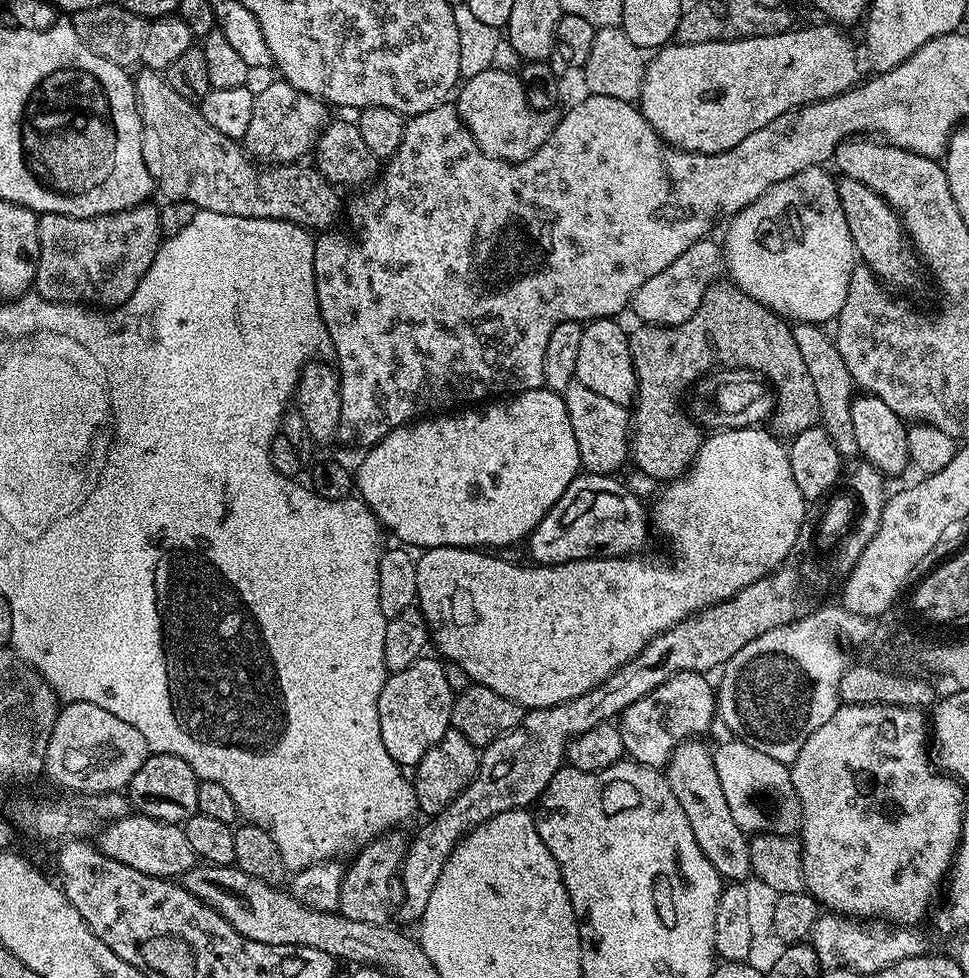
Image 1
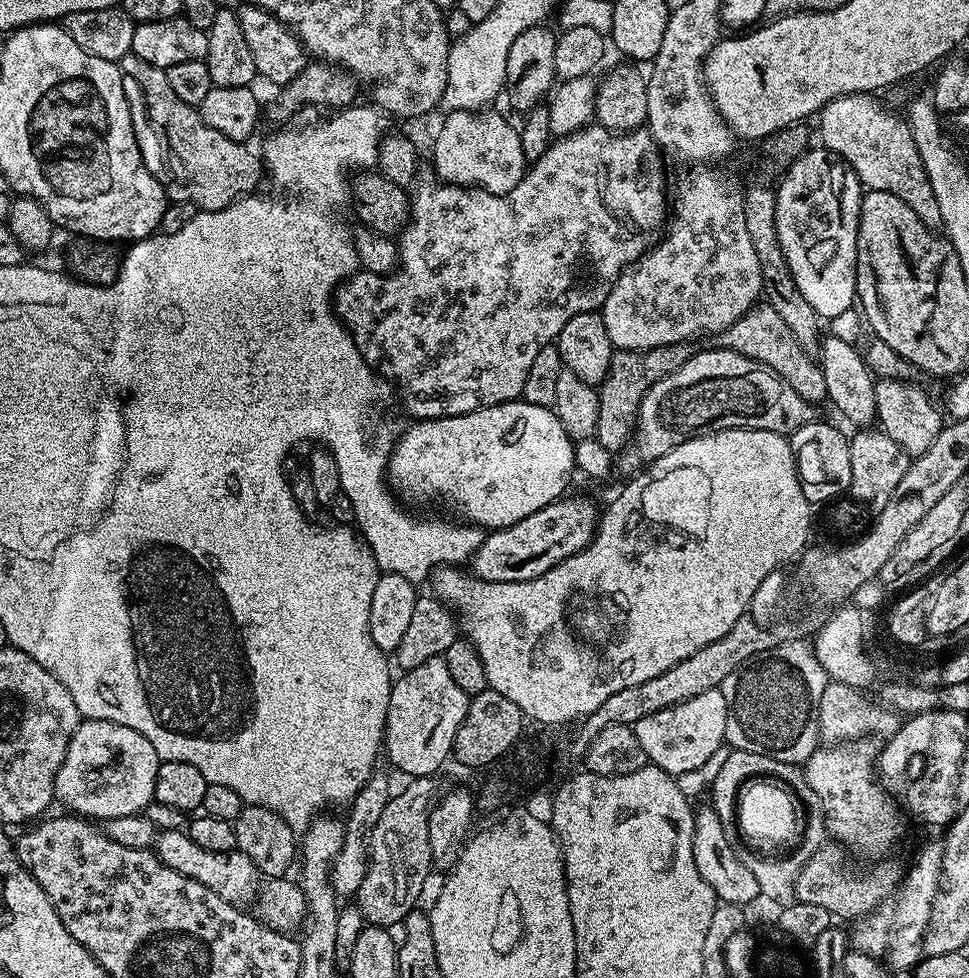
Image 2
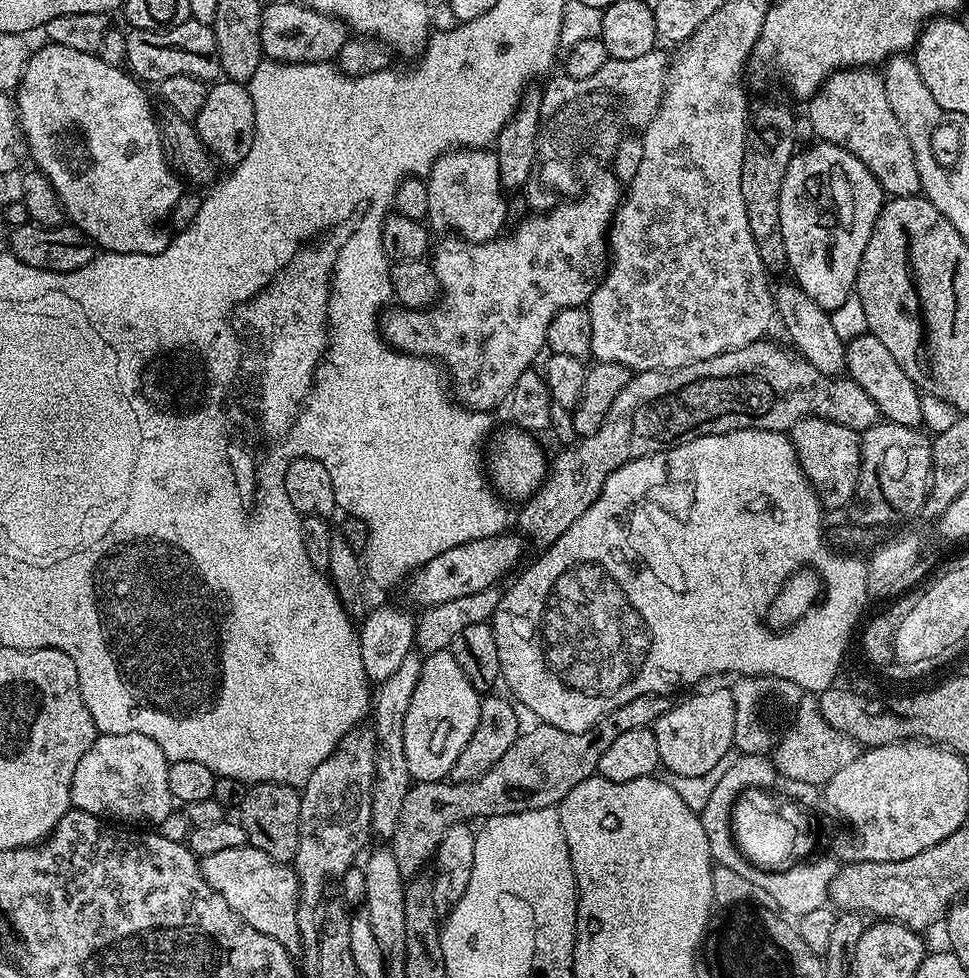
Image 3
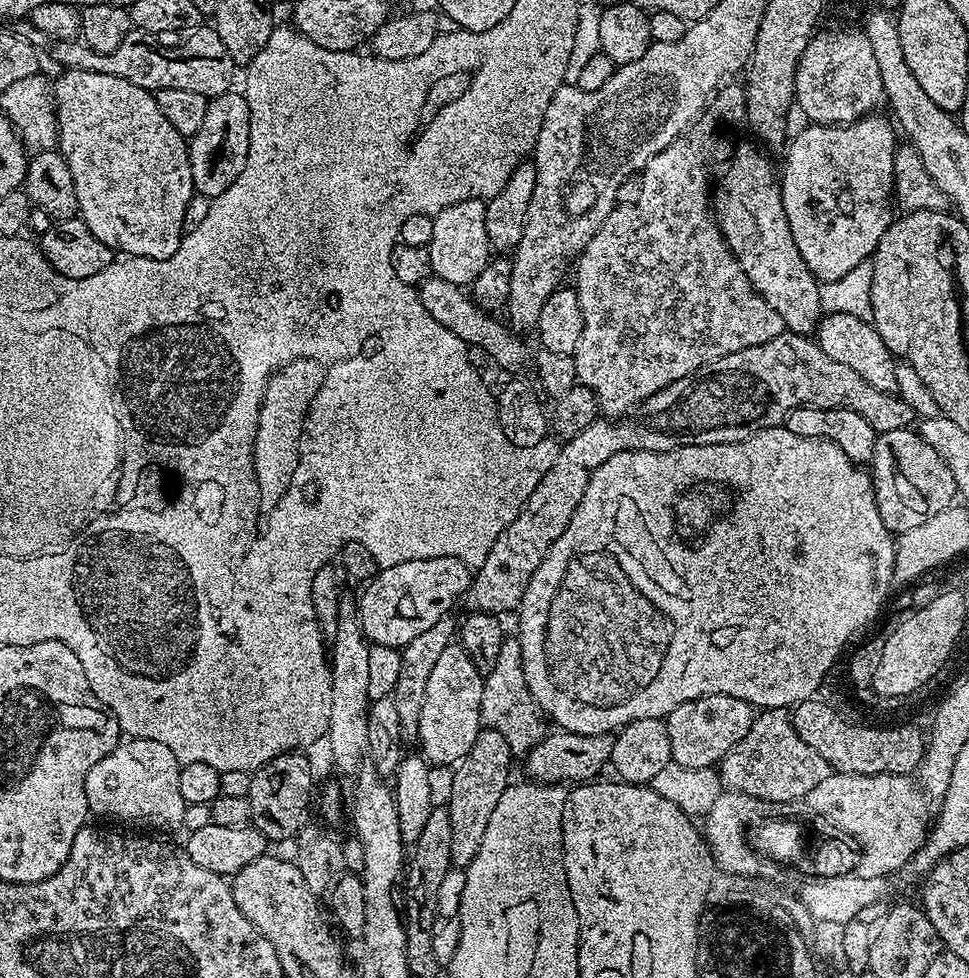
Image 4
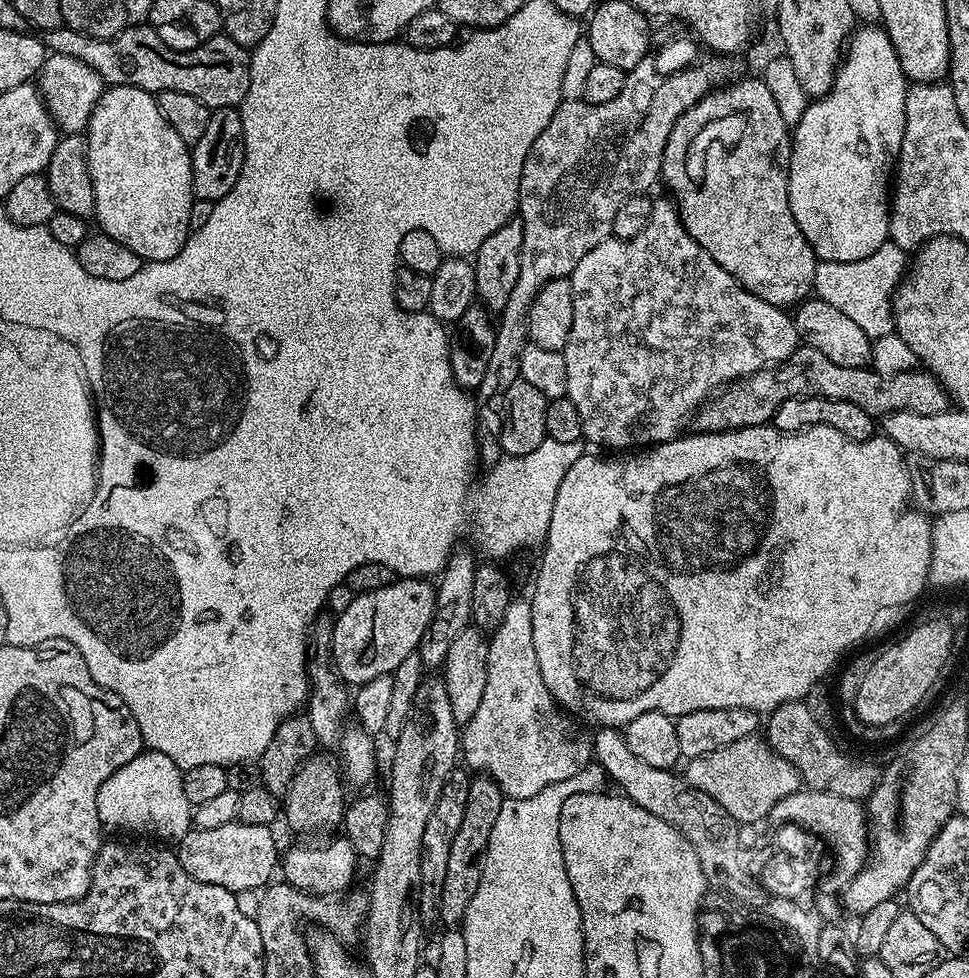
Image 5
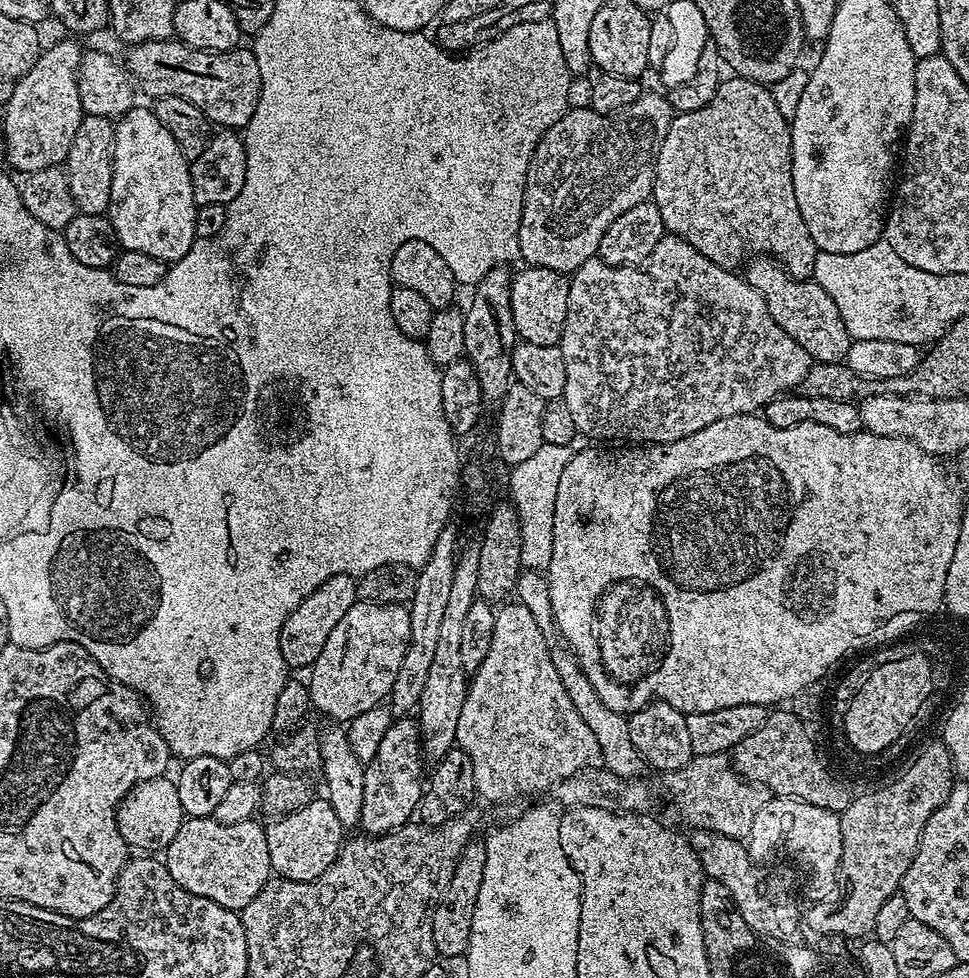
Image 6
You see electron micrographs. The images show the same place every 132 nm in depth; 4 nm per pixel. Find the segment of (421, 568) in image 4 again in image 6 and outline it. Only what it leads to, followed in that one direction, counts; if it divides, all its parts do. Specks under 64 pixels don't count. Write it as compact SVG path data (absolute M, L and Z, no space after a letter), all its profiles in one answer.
M360 600L352 605L338 626L331 631L322 652L310 667L312 677L307 677L306 683L313 709L329 716L332 722L347 722L374 706L384 704L392 695L394 678L398 678L398 666L402 666L409 638L410 614L405 605L371 604L368 600Z

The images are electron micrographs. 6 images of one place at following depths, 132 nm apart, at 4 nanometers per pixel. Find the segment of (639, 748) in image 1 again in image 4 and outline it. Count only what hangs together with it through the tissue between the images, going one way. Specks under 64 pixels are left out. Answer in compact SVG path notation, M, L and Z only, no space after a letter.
M726 694L703 696L678 706L666 717L672 762L686 768L719 765L720 759L738 742L742 742L742 738L746 738L746 730L750 730L753 719L754 709L751 704Z

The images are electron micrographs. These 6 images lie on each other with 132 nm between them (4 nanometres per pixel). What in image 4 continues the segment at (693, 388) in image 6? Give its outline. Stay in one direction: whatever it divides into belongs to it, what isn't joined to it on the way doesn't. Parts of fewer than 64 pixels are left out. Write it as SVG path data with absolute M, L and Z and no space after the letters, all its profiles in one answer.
M696 131L685 132L674 142L670 142L666 150L654 154L654 158L646 162L644 171L639 173L642 191L638 202L616 204L612 213L606 218L606 222L602 222L602 226L596 231L594 238L590 238L590 242L584 247L574 264L574 272L576 268L574 287L578 294L578 302L582 306L582 334L578 337L578 346L571 357L576 367L577 381L594 393L596 401L600 404L600 412L608 418L619 418L631 413L637 406L650 399L655 392L670 386L670 382L697 373L703 369L704 365L726 354L734 354L738 350L746 350L750 346L770 342L770 338L786 330L782 318L778 318L775 310L756 293L754 286L750 286L750 278L746 278L742 266L738 266L738 258L734 258L730 246L724 240L724 235L720 233L720 227L716 225L716 218L710 203L708 167L715 160L722 159L723 161L729 155L730 144L728 148L728 140L724 136L716 137L712 132Z

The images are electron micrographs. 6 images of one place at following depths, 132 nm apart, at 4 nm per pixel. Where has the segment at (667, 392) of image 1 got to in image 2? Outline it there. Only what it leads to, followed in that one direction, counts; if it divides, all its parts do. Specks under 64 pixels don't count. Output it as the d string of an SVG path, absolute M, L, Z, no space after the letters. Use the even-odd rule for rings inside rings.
M758 302L746 315L738 318L738 322L734 322L724 332L719 333L718 344L719 347L729 348L738 354L746 354L746 358L754 358L770 366L770 370L777 372L782 379L790 382L790 386L795 388L823 390L826 386L826 378L822 374L819 363L802 350L798 338L794 336L790 326L782 322L778 310L774 310L774 306L766 302ZM671 344L657 348L639 348L626 350L625 348L613 351L610 370L604 381L598 385L600 393L600 424L596 428L595 440L602 442L606 450L619 454L626 447L636 430L636 415L640 409L642 398L654 382L666 378L678 366L688 361L690 348L688 344Z

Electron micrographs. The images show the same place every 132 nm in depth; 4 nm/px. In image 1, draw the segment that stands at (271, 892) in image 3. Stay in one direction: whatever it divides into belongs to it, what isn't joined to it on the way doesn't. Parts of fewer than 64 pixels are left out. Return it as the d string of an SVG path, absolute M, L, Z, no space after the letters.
M133 814L121 820L113 820L105 828L108 829L104 833L99 833L100 852L126 866L134 866L134 870L142 870L142 874L182 878L191 868L197 867L198 858L181 825L167 824L149 816Z

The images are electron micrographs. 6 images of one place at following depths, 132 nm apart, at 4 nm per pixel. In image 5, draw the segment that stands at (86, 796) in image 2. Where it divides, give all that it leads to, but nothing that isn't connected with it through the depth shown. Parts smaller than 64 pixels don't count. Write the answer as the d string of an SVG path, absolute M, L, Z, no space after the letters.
M145 750L138 754L138 758L133 758L131 762L126 762L98 790L98 818L105 829L121 828L124 832L145 832L145 837L156 842L178 842L193 827L192 810L193 805L186 798L184 789L184 772L166 754Z

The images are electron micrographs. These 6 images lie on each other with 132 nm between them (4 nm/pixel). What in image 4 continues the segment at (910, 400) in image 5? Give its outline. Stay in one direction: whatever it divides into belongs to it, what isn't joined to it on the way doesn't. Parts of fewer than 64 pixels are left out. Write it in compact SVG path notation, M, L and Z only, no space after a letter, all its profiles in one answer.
M785 330L770 338L770 342L726 354L704 365L701 371L670 382L670 386L655 392L631 414L619 418L597 418L590 426L561 443L554 458L554 466L546 470L542 482L538 482L534 494L530 494L522 511L502 530L486 555L484 564L475 569L472 585L464 591L462 597L463 607L466 606L468 612L493 614L515 613L519 609L526 594L526 586L530 586L530 578L534 578L534 570L542 566L542 558L546 558L550 546L562 538L562 530L566 530L574 510L578 510L578 502L582 502L582 494L586 494L586 486L594 470L598 470L606 458L619 452L669 452L691 444L733 444L761 432L763 428L781 427L790 410L802 406L854 410L854 414L862 414L862 418L866 418L866 422L870 422L878 434L886 430L913 427L918 420L916 411L896 392L877 390L875 386L870 386L870 382L866 382L858 370L850 370L850 366L830 358L830 354L826 354L826 350L822 350L815 339L800 336L797 332Z

